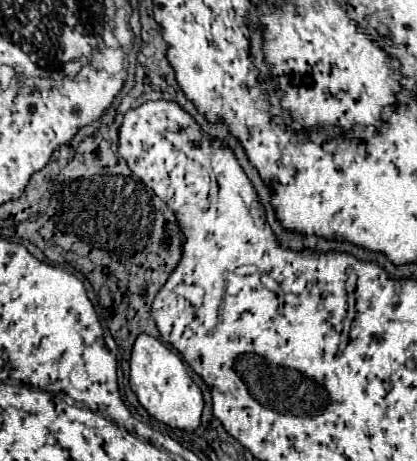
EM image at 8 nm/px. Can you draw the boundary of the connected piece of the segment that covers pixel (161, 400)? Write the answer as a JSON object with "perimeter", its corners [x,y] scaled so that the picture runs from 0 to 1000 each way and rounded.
{"perimeter":[[[338,725],[324,738],[319,768],[314,768],[314,846],[324,850],[333,876],[381,915],[429,928],[429,933],[472,933],[482,894],[487,894],[487,850],[458,824],[434,785],[429,768],[405,759],[386,738]]]}

